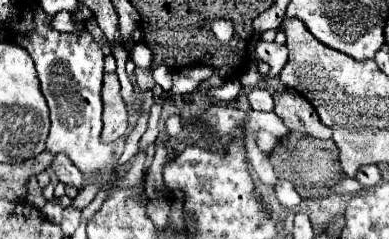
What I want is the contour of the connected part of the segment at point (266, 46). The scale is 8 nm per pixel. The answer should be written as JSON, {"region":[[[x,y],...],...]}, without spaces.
{"region":[[[258,40],[258,44],[256,44],[256,62],[258,60],[268,62],[270,64],[268,78],[274,78],[284,68],[284,64],[286,64],[286,52],[288,52],[286,44]]]}

